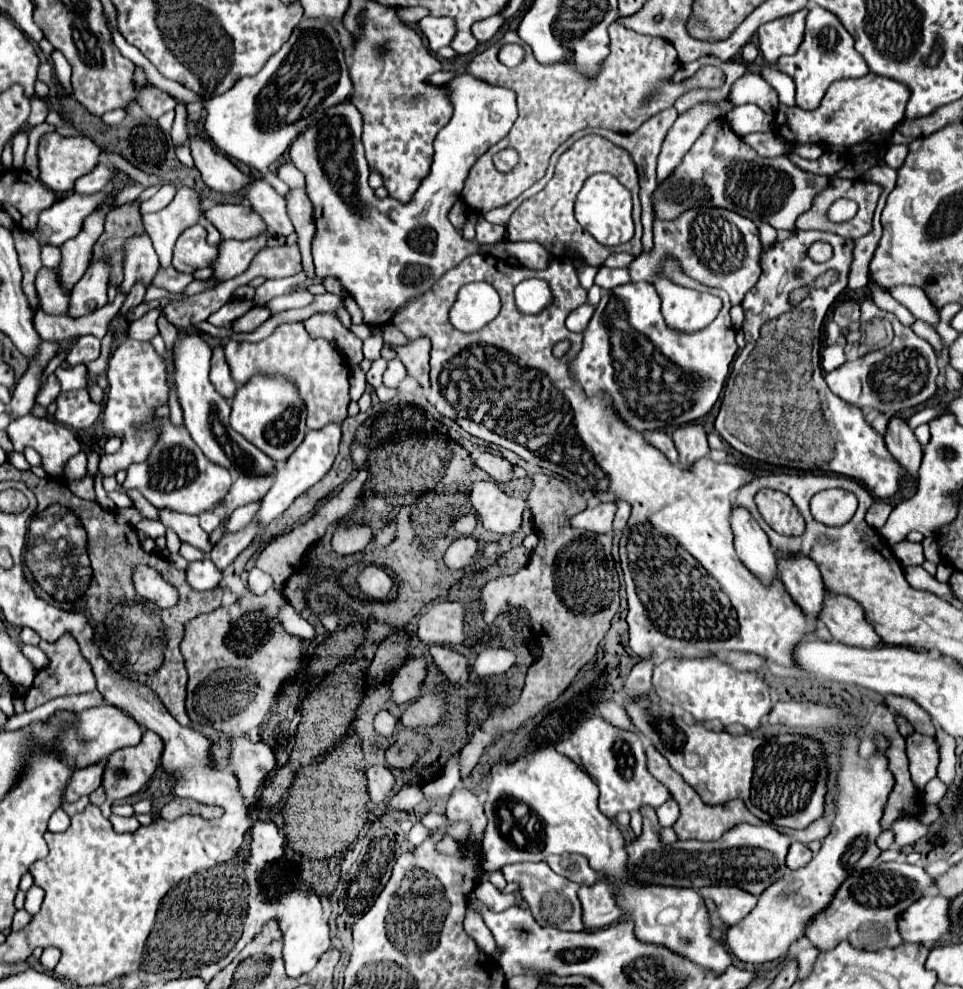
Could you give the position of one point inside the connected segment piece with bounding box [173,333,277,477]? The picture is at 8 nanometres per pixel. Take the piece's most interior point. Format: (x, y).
(206, 413)

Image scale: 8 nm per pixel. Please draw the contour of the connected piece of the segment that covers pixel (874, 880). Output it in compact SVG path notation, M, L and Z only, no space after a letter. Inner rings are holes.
M905 861L893 863L873 863L869 869L851 873L841 887L835 891L831 903L817 913L805 927L805 935L817 949L833 949L839 941L849 941L851 945L873 951L879 947L901 945L901 935L897 933L897 915L901 915L921 891L933 885L931 877L915 865Z

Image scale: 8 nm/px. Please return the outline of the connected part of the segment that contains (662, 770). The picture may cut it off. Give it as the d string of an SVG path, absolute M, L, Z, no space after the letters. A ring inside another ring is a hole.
M647 745L645 747L645 755L647 755L647 767L649 767L649 773L659 779L671 793L671 797L679 803L679 809L681 809L681 817L677 819L677 823L673 825L675 833L679 835L681 841L689 841L689 839L697 839L697 841L717 841L723 837L725 831L729 831L731 827L739 825L739 823L753 823L753 825L759 825L761 821L751 815L745 807L745 803L741 799L733 799L731 801L731 807L729 805L705 805L701 801L701 797L695 793L695 789L691 789L691 785L687 785L683 781L683 777L679 773L675 773L671 769L671 765L667 763L667 759L653 747L653 745Z

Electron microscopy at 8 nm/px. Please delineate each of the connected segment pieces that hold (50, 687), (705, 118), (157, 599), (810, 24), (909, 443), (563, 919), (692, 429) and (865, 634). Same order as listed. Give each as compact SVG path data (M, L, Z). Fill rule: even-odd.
M65 633L55 643L41 641L39 649L49 657L49 665L43 667L43 669L37 669L33 685L25 693L25 709L27 711L43 705L49 699L61 697L61 695L75 695L75 693L85 693L85 691L93 691L95 689L95 675L91 671L91 665L81 655L79 645L77 645L77 641L75 641L75 637L71 633Z
M701 103L689 109L687 113L683 113L681 117L677 117L657 157L657 181L663 181L665 177L669 177L669 173L673 173L673 169L681 163L681 157L685 157L685 153L703 133L705 125L723 115L725 113L721 113L721 109L717 109L715 105Z
M137 567L133 573L133 583L143 599L153 601L161 609L173 607L177 603L177 591L173 591L173 587L151 567Z
M817 5L807 15L805 39L799 51L795 55L781 57L781 61L777 63L777 69L793 77L797 85L797 105L801 105L803 109L817 109L827 87L833 81L849 79L849 77L863 77L869 73L865 59L853 47L853 37L849 35L849 31L843 29L841 21L833 13Z
M901 417L891 419L891 423L887 427L885 443L887 443L887 449L891 451L891 455L895 457L895 461L907 471L907 475L917 479L917 471L919 471L919 465L923 459L923 449L905 419L901 419Z
M545 861L539 863L517 863L517 865L505 865L503 875L507 879L507 883L517 883L519 885L519 893L521 897L527 901L529 911L533 913L533 919L539 925L549 925L555 927L559 931L581 931L583 923L581 923L581 905L577 899L577 891L579 885L553 873L549 865L545 865Z
M695 423L677 429L673 433L673 441L679 451L679 463L683 469L689 469L697 459L705 457L710 452L705 429Z
M827 591L825 613L821 613L821 623L827 625L833 639L845 645L873 649L881 643L881 637L865 621L863 609L855 605L855 601L851 601L849 597L833 595Z

